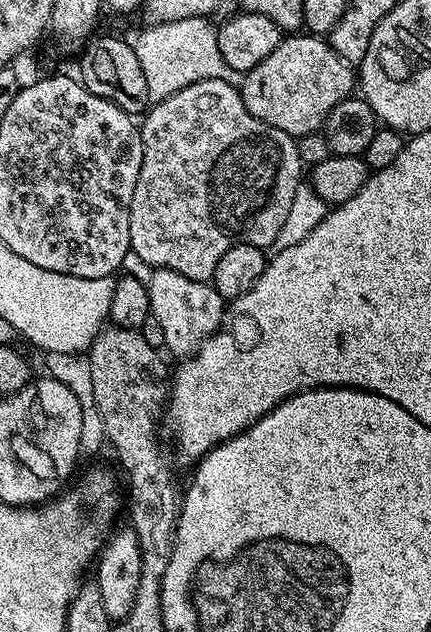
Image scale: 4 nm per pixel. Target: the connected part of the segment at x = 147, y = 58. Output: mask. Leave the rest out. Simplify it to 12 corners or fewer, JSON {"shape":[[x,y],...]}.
{"shape":[[208,17],[146,27],[134,41],[150,101],[197,81],[240,87]]}

